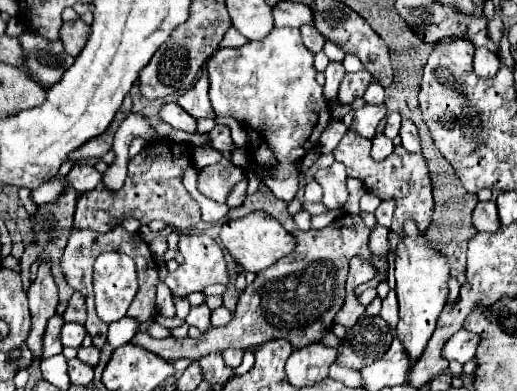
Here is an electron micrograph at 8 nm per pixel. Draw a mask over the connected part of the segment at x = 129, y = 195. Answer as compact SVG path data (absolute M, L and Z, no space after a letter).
M164 138L148 144L140 154L130 158L128 164L128 178L118 192L118 196L110 196L102 184L90 194L80 196L74 216L74 228L82 230L96 230L96 232L108 232L116 228L126 218L136 218L140 224L150 224L152 220L164 220L168 226L176 228L192 228L200 222L200 206L192 200L192 196L186 192L182 184L182 172L192 166L188 144L174 142Z

